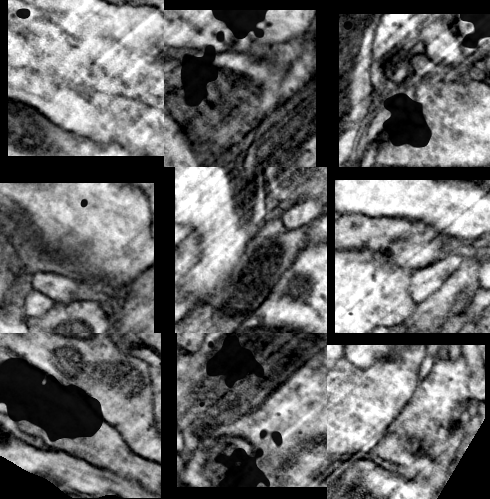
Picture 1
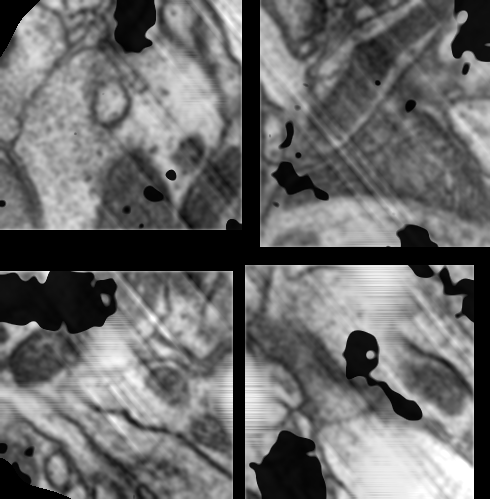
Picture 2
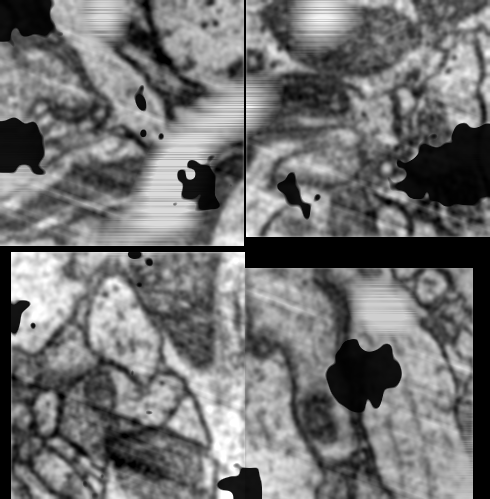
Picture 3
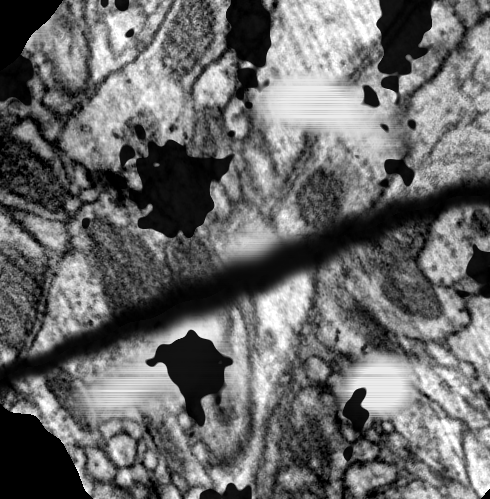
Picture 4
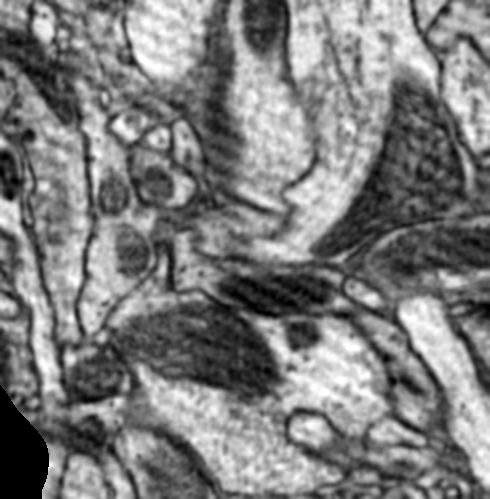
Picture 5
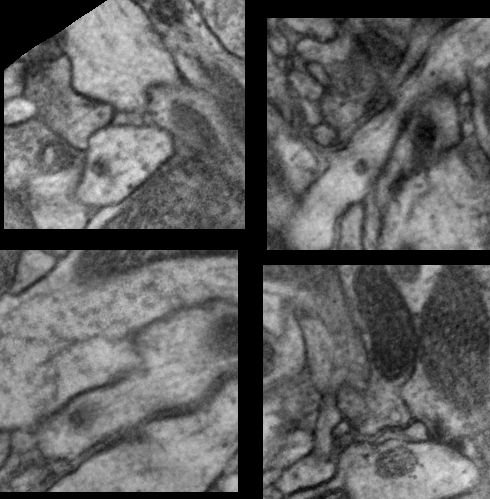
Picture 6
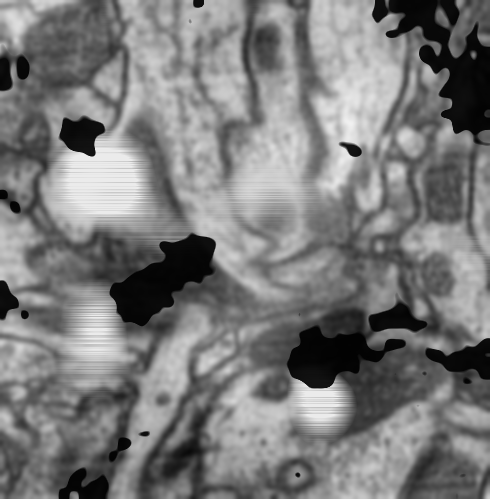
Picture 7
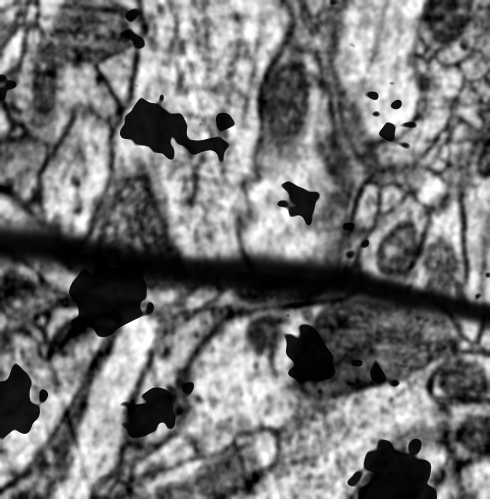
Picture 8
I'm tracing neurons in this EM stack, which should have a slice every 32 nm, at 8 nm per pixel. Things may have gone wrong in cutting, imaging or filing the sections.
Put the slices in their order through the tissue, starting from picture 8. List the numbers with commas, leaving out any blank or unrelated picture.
8, 1, 5, 2, 3, 7, 6, 4

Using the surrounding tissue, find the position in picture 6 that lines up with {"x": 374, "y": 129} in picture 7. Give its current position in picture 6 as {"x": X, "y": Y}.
{"x": 214, "y": 463}

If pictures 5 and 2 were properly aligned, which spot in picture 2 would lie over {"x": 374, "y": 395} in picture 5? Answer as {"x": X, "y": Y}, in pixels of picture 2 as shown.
{"x": 170, "y": 64}

